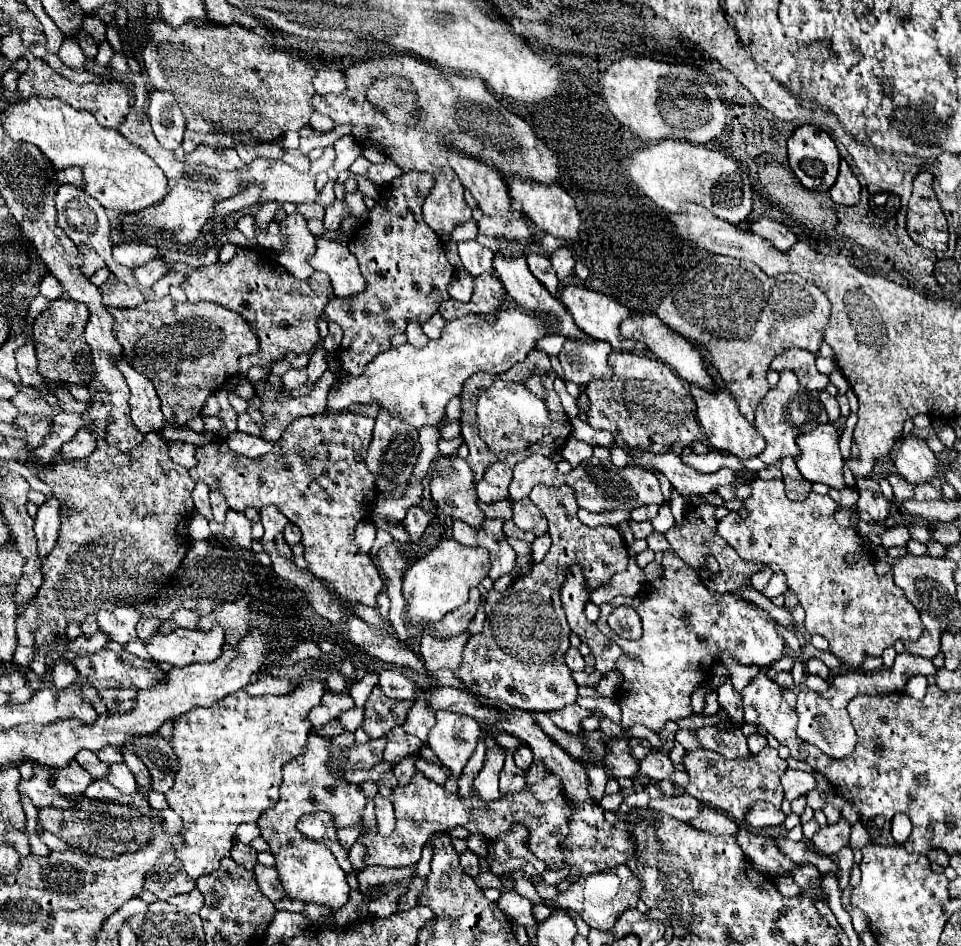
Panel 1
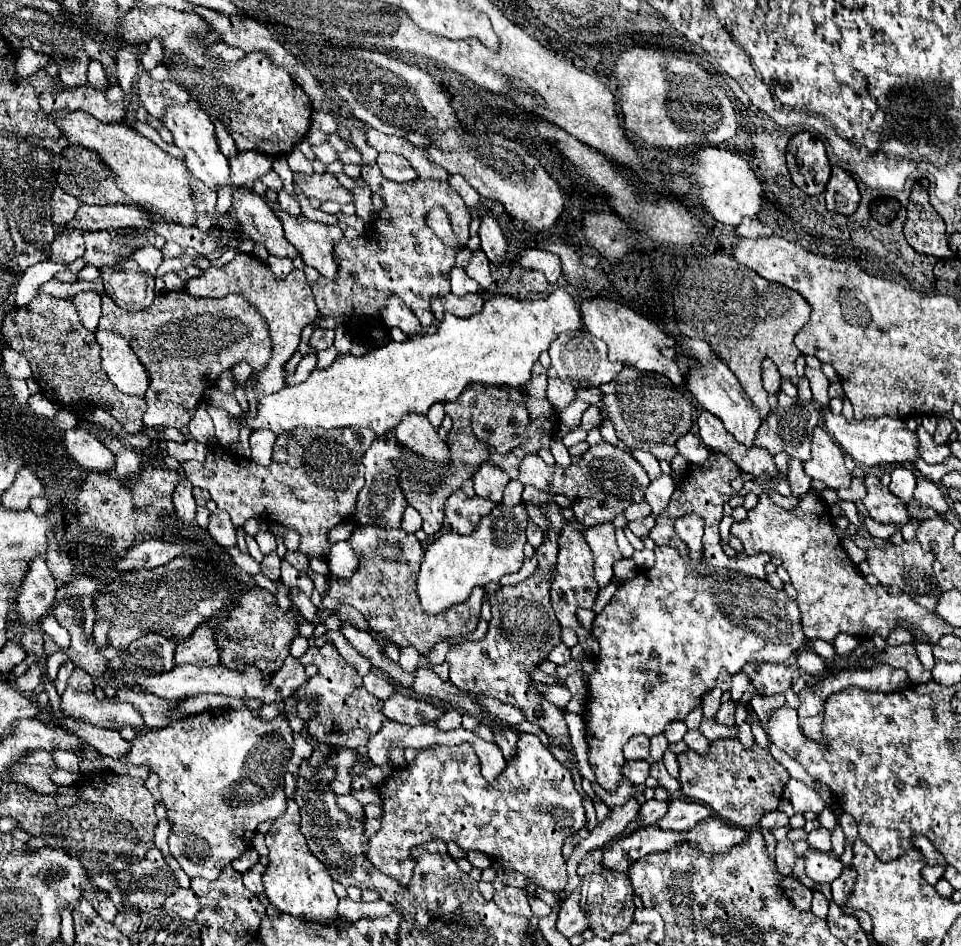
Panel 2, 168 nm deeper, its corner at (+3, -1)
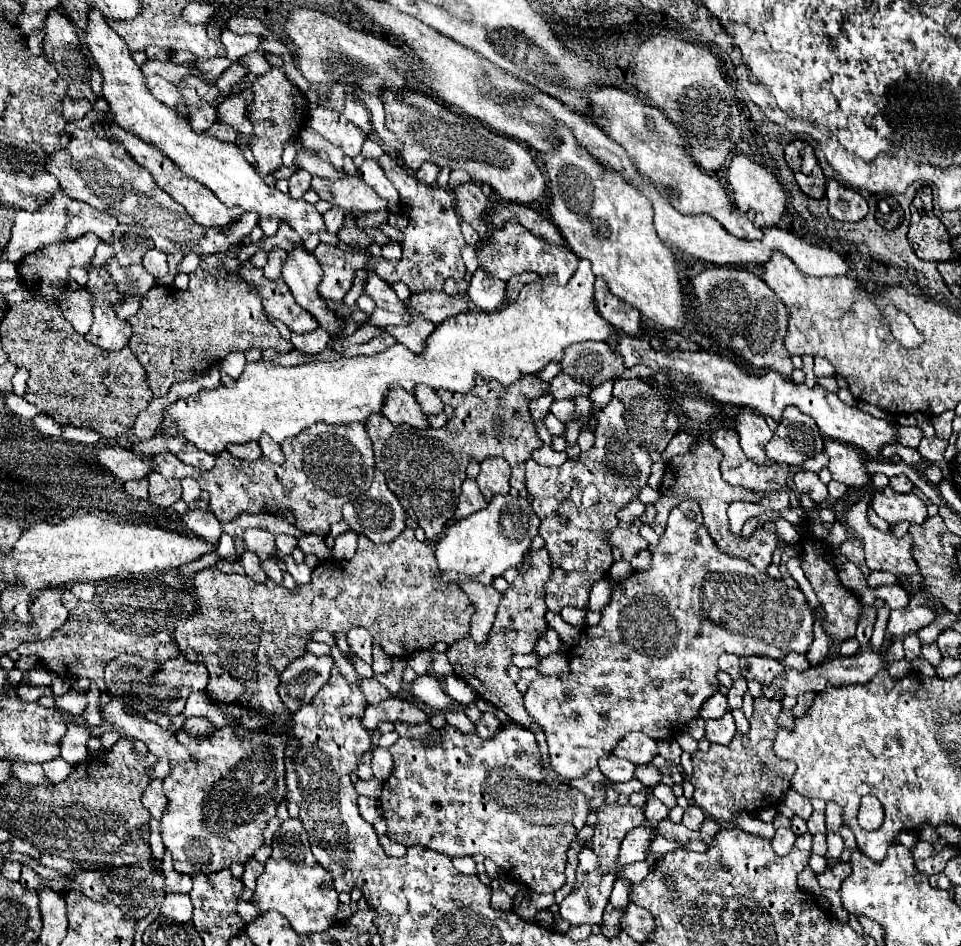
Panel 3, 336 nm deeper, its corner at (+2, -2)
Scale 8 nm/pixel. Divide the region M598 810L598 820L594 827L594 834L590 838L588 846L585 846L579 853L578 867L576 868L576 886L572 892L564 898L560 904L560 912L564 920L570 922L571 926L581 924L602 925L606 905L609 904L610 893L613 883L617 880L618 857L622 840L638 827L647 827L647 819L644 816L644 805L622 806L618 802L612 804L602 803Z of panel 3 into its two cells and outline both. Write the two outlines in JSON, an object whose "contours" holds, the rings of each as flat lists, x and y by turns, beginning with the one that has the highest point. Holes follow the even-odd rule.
{"contours":[[[618,802,602,803,598,810,598,820,588,847,599,861,599,871,606,875,618,870,618,857,622,840,638,827,647,827,644,805,622,806]],[[585,846,579,853,576,886,559,906,561,917,573,927,581,924,602,925,613,883,617,880,616,873,617,870,602,875,599,861,590,847]]]}

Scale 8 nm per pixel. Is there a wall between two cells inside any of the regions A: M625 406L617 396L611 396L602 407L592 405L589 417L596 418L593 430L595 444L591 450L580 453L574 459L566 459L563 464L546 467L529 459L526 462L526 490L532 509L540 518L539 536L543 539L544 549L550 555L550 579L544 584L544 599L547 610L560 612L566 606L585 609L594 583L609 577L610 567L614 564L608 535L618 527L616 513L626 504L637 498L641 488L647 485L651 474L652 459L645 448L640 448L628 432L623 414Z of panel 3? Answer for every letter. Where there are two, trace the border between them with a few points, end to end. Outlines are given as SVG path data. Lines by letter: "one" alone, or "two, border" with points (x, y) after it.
A: one

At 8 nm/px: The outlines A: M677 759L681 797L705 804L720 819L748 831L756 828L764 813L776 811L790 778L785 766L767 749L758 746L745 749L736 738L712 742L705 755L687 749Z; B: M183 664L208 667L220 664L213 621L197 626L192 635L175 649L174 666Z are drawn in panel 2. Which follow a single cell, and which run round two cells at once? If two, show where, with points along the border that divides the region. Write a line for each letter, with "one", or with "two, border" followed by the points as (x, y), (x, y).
A: one
B: one

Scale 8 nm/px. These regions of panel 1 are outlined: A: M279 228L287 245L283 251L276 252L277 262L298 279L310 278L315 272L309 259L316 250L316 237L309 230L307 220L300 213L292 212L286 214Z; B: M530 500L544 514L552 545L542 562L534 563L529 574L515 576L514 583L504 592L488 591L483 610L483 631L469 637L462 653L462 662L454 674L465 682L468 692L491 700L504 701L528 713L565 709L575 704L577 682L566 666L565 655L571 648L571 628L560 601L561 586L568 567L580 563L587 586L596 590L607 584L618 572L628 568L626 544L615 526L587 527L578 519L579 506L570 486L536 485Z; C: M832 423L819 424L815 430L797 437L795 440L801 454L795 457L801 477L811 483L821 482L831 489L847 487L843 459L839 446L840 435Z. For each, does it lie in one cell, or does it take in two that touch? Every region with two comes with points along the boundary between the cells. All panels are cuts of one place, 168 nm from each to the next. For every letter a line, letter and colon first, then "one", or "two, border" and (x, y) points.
A: one
B: one
C: one

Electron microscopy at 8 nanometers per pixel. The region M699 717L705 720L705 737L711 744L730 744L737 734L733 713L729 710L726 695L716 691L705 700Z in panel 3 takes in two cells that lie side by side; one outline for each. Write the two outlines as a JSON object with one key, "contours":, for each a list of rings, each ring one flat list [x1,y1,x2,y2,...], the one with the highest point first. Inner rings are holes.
{"contours":[[[716,691,702,704,699,717,705,721,721,718,724,716,727,709,729,709,729,706,727,704,726,695,724,696,720,692]],[[727,709,724,716,705,721,705,737,711,744,730,744,737,734,735,720,731,710]]]}

